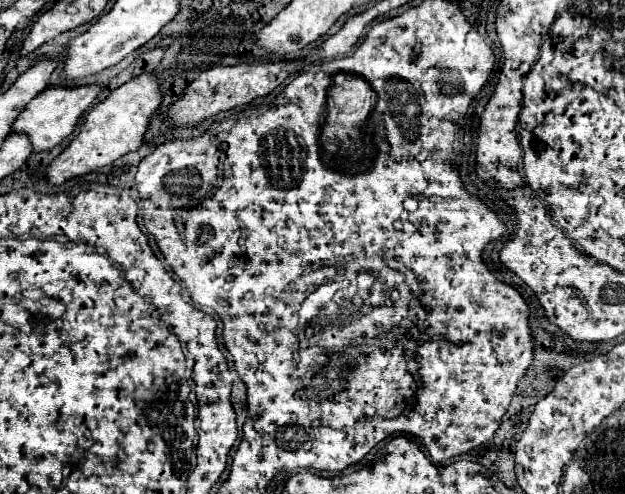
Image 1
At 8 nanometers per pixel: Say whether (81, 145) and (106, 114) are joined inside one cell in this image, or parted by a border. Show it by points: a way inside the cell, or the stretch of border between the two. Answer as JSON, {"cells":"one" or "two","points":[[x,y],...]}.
{"cells":"one","points":[[97,131]]}

